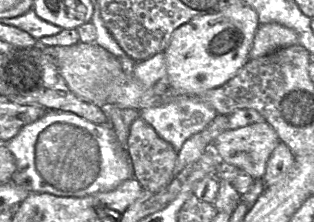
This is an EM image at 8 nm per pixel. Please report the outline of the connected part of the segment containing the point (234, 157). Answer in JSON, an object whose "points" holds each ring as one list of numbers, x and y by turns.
{"points":[[266,122,228,129,214,141,222,161,245,171,254,179,261,179,267,162,281,142,275,130]]}

